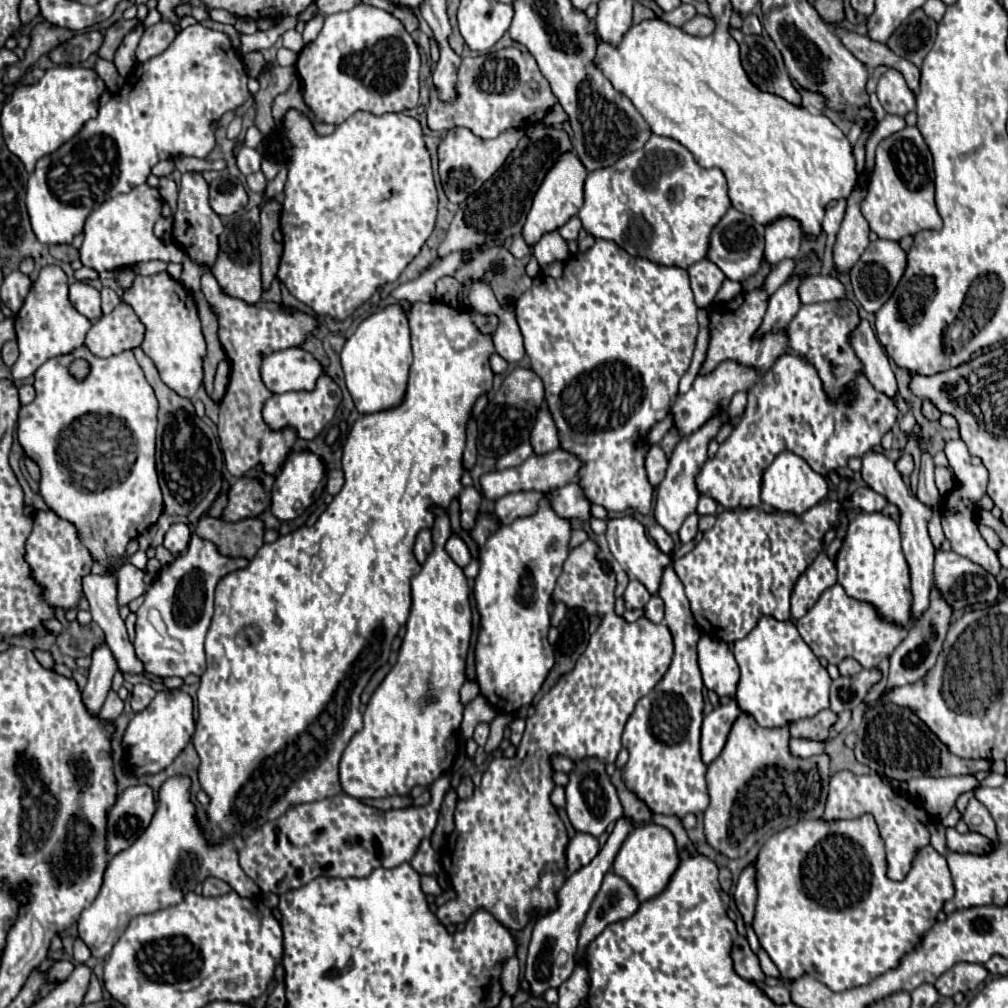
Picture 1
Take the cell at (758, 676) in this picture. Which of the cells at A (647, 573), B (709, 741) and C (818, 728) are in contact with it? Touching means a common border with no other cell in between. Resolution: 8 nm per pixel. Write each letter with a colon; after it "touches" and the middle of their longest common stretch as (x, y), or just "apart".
A: apart
B: touches (737, 704)
C: touches (808, 717)

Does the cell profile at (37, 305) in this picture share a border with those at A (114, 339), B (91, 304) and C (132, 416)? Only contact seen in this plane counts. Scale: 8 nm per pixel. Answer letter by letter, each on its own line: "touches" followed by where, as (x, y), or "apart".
A: touches (86, 333)
B: touches (75, 307)
C: touches (57, 356)

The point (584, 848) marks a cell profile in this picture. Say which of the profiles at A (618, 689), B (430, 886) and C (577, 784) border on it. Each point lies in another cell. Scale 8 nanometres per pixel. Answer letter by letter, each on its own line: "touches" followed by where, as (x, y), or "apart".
A: touches (566, 858)
B: apart
C: touches (588, 833)

